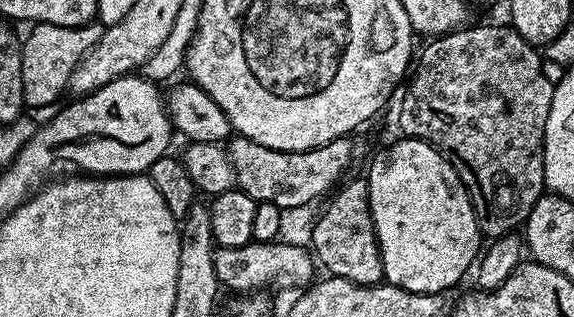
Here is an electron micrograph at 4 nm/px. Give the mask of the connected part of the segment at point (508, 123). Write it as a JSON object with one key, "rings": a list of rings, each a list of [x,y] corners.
{"rings":[[[467,24],[450,34],[439,34],[425,44],[427,46],[423,50],[421,47],[417,55],[414,79],[412,74],[410,87],[398,110],[401,133],[435,146],[449,160],[452,168],[456,168],[460,180],[470,193],[478,229],[485,237],[487,234],[487,239],[493,240],[517,231],[532,212],[536,200],[540,200],[546,190],[544,128],[552,108],[554,82],[546,79],[542,71],[543,55],[509,24]]]}

